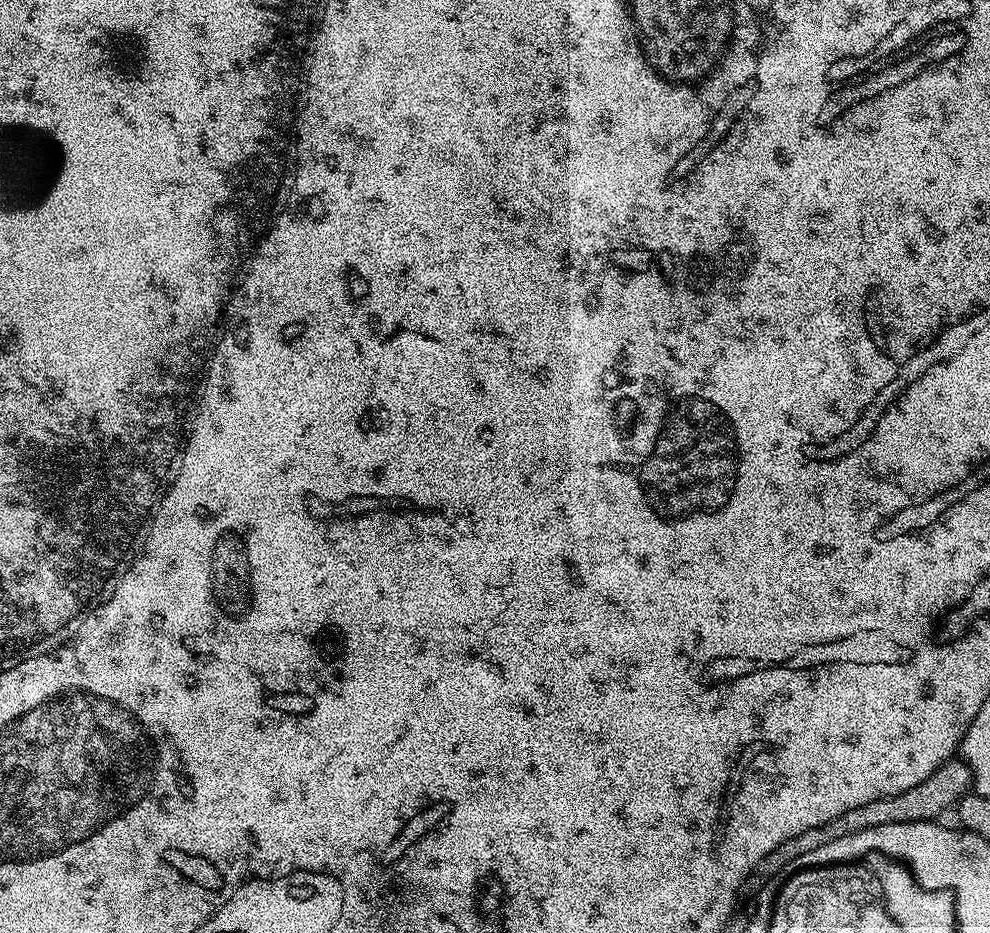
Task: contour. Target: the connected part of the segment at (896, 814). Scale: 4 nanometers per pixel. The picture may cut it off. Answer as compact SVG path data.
M953 758L938 770L934 770L934 774L930 774L930 778L918 782L918 786L910 786L910 790L902 790L902 794L866 802L866 806L846 810L846 814L834 818L834 822L826 822L826 826L814 826L814 830L805 830L804 833L782 842L782 846L778 846L770 854L766 854L766 858L762 858L762 862L758 862L758 866L754 866L754 870L746 881L747 887L756 888L755 890L767 889L773 878L782 874L782 870L786 870L786 866L790 866L794 856L810 854L810 850L818 850L818 846L826 846L826 842L834 842L838 838L846 838L850 834L858 834L862 830L870 830L874 826L894 826L898 822L939 821L943 817L940 815L947 808L948 811L955 809L960 799L969 795L971 788L971 770L963 759Z

